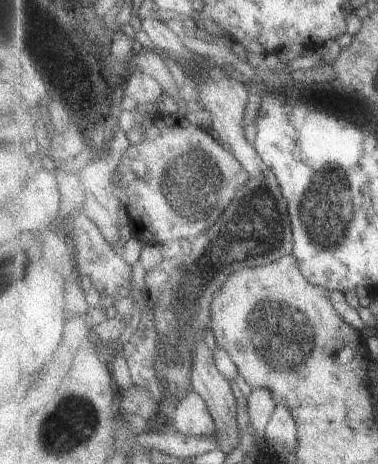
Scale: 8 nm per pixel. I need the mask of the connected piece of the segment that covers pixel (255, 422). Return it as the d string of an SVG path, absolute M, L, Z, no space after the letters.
M269 389L252 390L252 394L247 399L249 431L256 442L266 433L267 424L273 419L279 403L275 401L275 397Z

